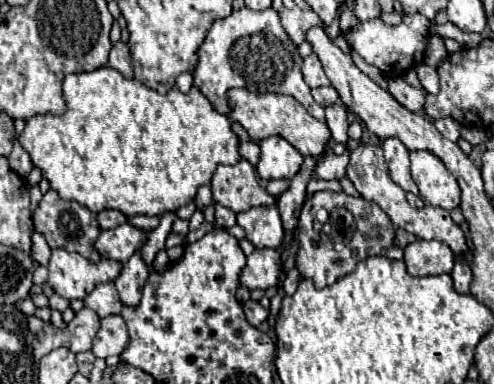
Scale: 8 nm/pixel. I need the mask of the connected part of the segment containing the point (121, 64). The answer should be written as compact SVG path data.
M117 42L111 52L109 52L109 62L111 68L115 68L117 72L121 72L125 78L133 78L133 66L131 66L131 54L127 44Z

